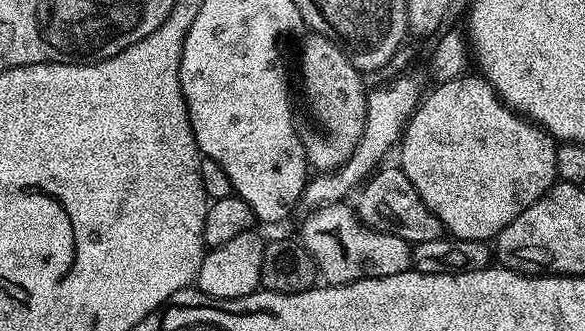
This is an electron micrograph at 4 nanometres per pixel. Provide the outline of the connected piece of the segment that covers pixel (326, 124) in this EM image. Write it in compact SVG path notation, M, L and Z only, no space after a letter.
M311 33L310 39L302 46L302 94L306 97L306 110L318 130L305 131L302 134L302 147L306 150L306 161L318 172L333 172L343 166L352 156L366 123L366 100L368 86L362 83L363 75L344 56L344 52L335 42Z

